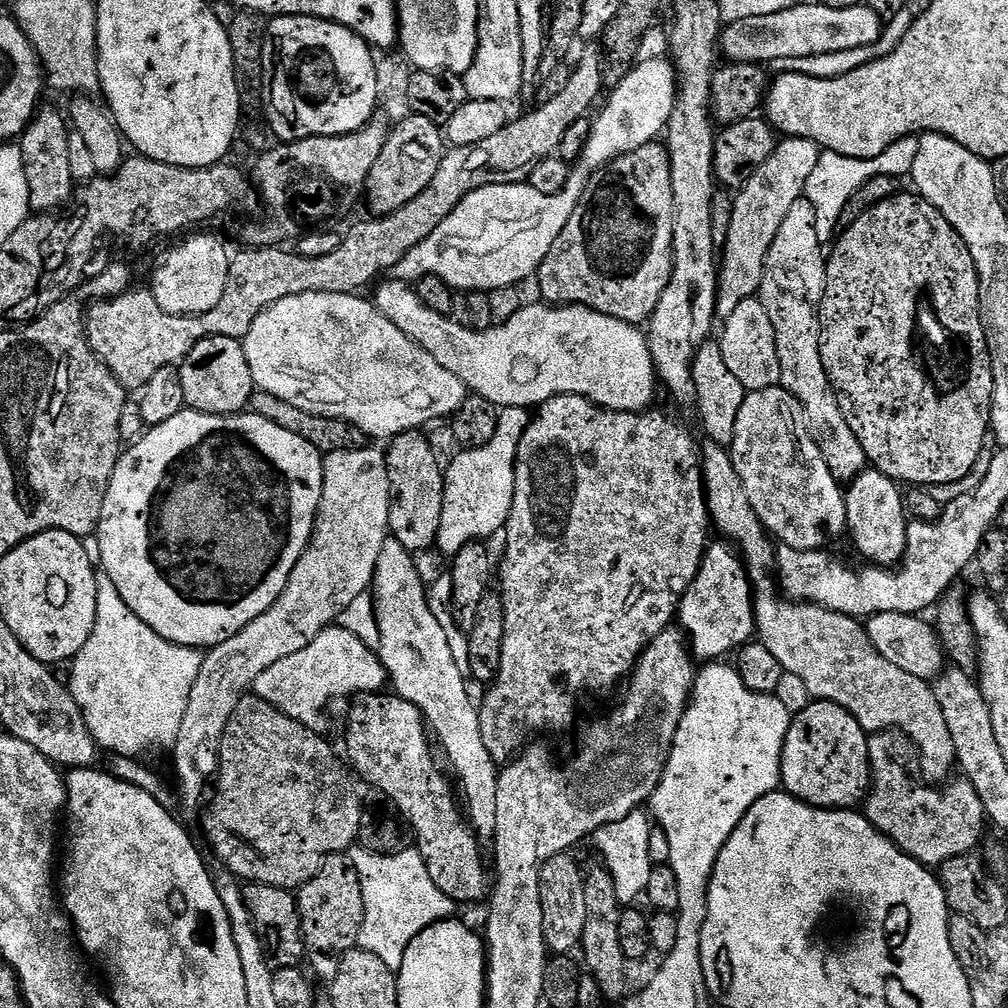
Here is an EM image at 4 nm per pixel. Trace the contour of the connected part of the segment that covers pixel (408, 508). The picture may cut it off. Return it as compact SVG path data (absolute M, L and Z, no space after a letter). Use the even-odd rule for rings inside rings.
M423 431L403 432L386 444L386 466L390 474L390 518L388 531L391 539L402 542L406 550L421 554L435 545L438 526L442 526L444 501L444 473L436 461L436 452Z

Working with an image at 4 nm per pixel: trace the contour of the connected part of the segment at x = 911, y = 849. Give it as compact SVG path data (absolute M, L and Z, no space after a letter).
M873 733L868 739L868 761L871 766L872 778L870 791L863 801L862 812L868 820L877 828L883 836L894 841L907 856L914 857L920 864L927 868L936 868L944 864L950 858L969 855L976 850L976 846L982 836L987 816L982 800L974 786L963 778L953 779L947 783L940 792L936 786L924 786L920 788L912 782L906 782L906 774L901 766L894 762L886 748L887 735L885 733Z

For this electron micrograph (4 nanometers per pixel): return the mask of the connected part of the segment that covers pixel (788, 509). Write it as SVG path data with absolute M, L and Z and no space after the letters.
M783 386L748 392L745 395L742 410L738 410L738 422L734 422L734 442L730 446L730 451L734 462L734 470L738 470L738 478L742 478L742 490L746 490L746 498L750 498L750 506L754 510L754 514L758 514L758 518L764 523L765 529L777 541L780 539L779 543L783 547L793 548L799 552L815 552L828 546L824 544L830 543L839 532L843 533L847 529L845 493L842 491L841 481L836 480L834 474L830 474L830 466L826 466L826 462L822 462L822 454L816 443L812 441L812 436L808 433L808 424L804 420L804 411L798 402L798 398L787 392Z

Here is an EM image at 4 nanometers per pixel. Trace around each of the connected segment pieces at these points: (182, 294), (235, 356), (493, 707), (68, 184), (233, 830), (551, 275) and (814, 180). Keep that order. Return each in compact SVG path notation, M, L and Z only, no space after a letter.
M192 236L181 244L176 244L160 260L156 273L152 276L150 291L166 310L166 314L175 316L197 316L206 314L206 310L214 310L218 302L222 302L222 294L226 294L228 281L228 261L230 252L216 236Z
M225 336L206 338L180 361L178 371L182 378L184 402L191 411L228 416L249 407L254 385L250 362L246 362L246 350L241 341Z
M555 396L535 409L526 432L518 442L514 470L514 502L510 518L504 525L504 561L498 564L500 588L504 598L506 634L502 634L502 662L498 674L487 685L484 701L479 701L482 746L490 750L490 758L507 762L517 755L539 732L564 732L576 720L576 699L583 692L608 692L615 684L623 685L644 649L658 634L673 623L680 598L694 582L710 543L708 499L704 497L702 448L696 445L692 432L680 420L657 410L612 412L592 403L586 396Z
M41 107L28 123L24 135L19 137L20 162L26 174L26 186L30 192L30 209L36 214L52 214L63 209L72 199L77 183L70 170L69 121L52 108Z
M254 694L244 695L238 702L234 714L230 714L230 722L226 726L220 747L220 771L214 781L214 795L207 805L207 808L209 807L208 813L204 816L204 836L208 839L213 854L224 863L221 865L241 881L249 884L265 884L266 886L299 890L304 887L306 881L314 879L320 873L320 867L324 865L324 861L329 856L347 853L357 843L360 835L362 796L361 793L356 793L357 781L354 779L353 773L346 767L345 761L343 759L340 761L336 757L335 750L324 739L323 735L302 726L302 722L282 714L277 708L270 706L270 702L266 702Z
M663 143L646 144L610 161L592 175L584 187L566 230L550 246L550 254L540 264L538 281L545 301L552 306L580 304L595 312L618 318L627 324L643 325L652 319L652 311L662 298L662 290L672 273L672 239L674 238L674 194L670 182L668 150Z
M902 136L886 150L882 150L882 154L869 160L855 160L827 150L821 151L810 178L804 183L803 191L810 206L814 206L816 233L821 242L828 242L828 239L831 241L837 235L842 206L846 206L850 194L854 194L854 190L858 190L858 186L862 186L862 182L875 176L907 177L914 166L914 158L918 154L919 145L919 139L916 136Z

